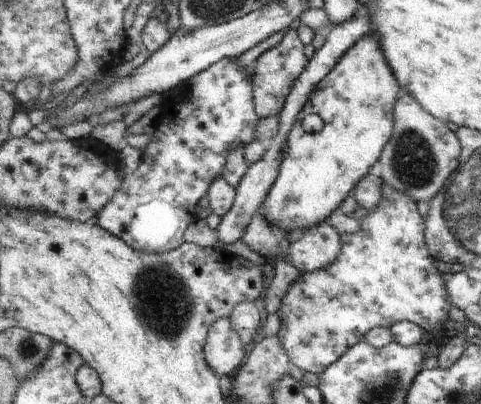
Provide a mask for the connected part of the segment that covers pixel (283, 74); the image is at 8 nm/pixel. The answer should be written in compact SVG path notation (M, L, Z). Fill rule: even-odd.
M291 29L276 46L265 50L258 59L255 75L252 77L257 113L260 118L279 116L295 82L303 75L310 64L310 59L307 59L307 55L305 55L305 44L299 39L299 33L296 29Z

